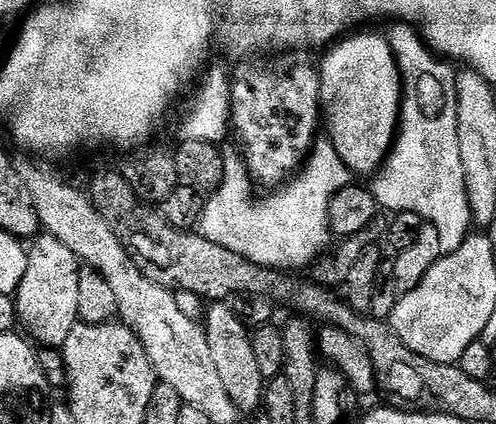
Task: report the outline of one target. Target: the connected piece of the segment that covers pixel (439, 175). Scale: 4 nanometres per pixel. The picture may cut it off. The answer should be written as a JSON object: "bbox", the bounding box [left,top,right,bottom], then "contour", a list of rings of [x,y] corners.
{"bbox":[372,25,472,254],"contour":[[[395,25],[398,26],[394,34],[389,34],[388,40],[394,48],[398,70],[402,73],[402,115],[398,118],[398,136],[394,138],[394,148],[386,158],[386,164],[373,174],[372,192],[380,203],[406,201],[405,212],[420,215],[423,222],[434,225],[436,231],[440,231],[440,247],[443,254],[447,254],[459,249],[472,233],[468,191],[464,187],[464,163],[460,159],[460,139],[456,135],[456,69],[449,60],[440,60],[439,54],[422,40],[422,34],[414,25]]]}

